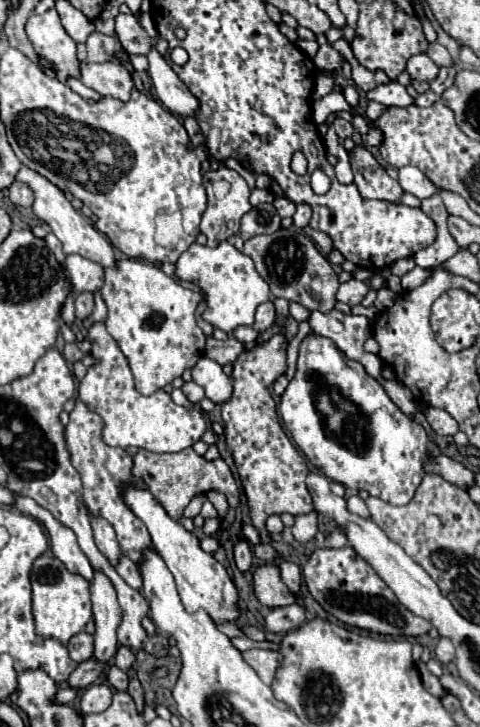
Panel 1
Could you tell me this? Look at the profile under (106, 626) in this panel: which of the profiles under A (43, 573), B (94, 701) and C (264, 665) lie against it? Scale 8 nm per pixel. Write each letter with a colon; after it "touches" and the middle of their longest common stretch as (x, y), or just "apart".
A: touches (90, 599)
B: apart
C: apart

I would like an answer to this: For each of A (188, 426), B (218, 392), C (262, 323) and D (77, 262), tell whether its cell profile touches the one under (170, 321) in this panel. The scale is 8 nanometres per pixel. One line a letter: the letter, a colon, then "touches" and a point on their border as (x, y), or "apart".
A: touches (128, 363)
B: touches (196, 362)
C: apart
D: touches (102, 278)

